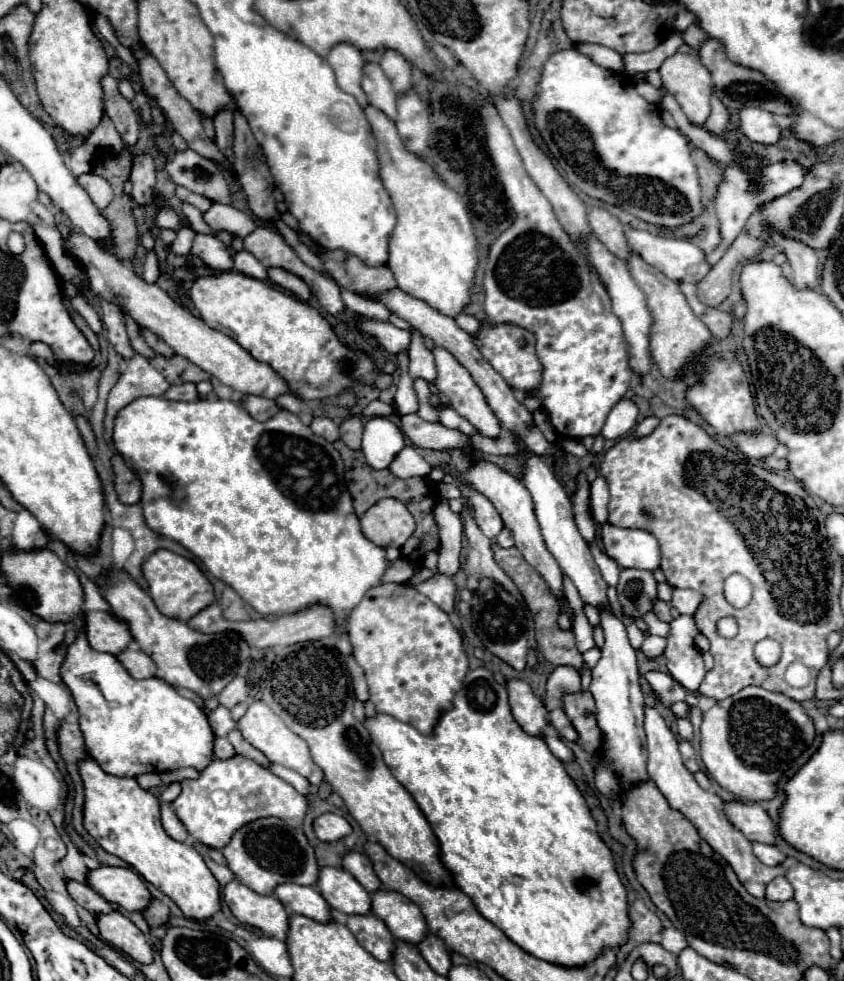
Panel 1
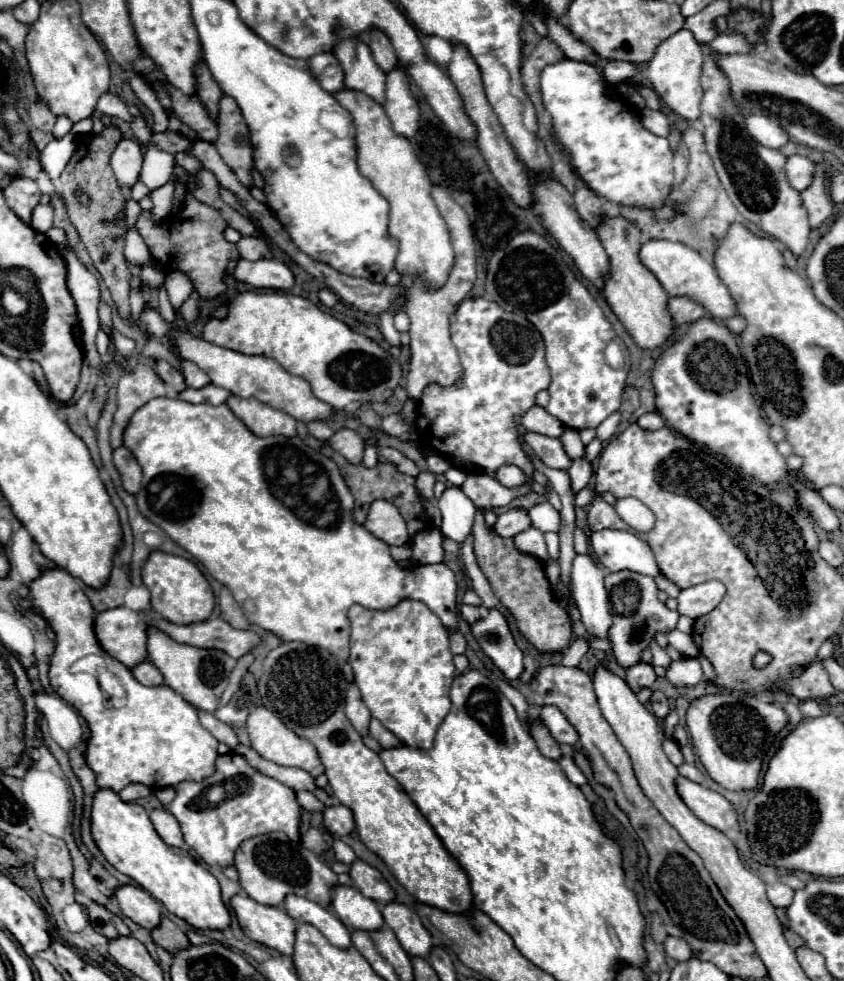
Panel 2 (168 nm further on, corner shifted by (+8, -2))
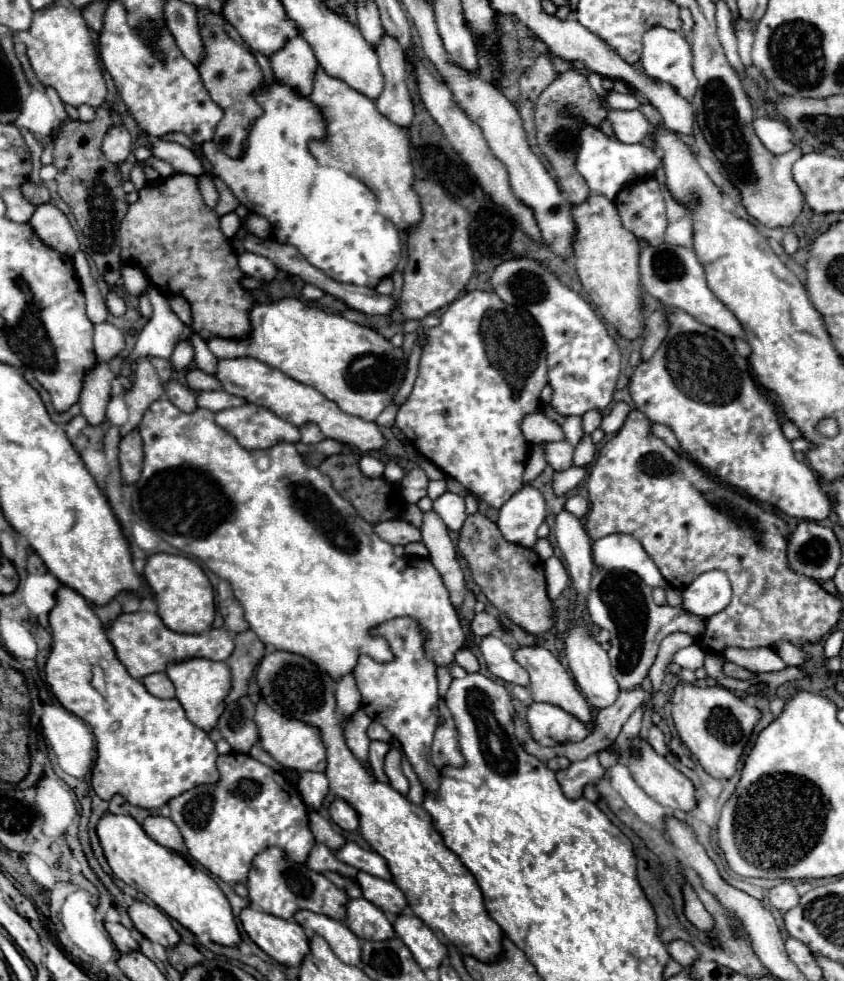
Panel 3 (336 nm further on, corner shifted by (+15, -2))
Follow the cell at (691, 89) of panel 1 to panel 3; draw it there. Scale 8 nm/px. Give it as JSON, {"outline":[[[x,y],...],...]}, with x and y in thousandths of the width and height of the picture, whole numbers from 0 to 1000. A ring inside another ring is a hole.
{"outline":[[[776,27],[769,33],[764,33],[759,65],[762,65],[762,71],[769,80],[790,84],[802,92],[802,96],[807,100],[812,100],[816,104],[821,102],[821,96],[823,96],[823,90],[826,90],[826,80],[821,77],[821,69],[819,69],[819,47],[816,47],[809,33],[790,31],[790,29],[783,29],[783,27]]]}

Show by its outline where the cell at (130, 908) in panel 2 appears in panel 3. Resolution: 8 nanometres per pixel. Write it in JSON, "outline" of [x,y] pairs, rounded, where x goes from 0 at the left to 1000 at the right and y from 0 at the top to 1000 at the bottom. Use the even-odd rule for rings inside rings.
{"outline":[[[160,917],[153,926],[153,936],[158,938],[158,944],[174,954],[179,960],[188,960],[191,964],[205,964],[210,962],[214,956],[212,952],[205,948],[200,936],[184,924],[169,917]]]}

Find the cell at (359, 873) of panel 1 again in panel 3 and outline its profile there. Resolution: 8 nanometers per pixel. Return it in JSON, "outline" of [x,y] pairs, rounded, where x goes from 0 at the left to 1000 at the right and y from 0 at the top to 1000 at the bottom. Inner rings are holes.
{"outline":[[[425,889],[421,893],[421,897],[428,903],[430,915],[435,915],[440,922],[451,926],[459,934],[466,936],[482,926],[480,911],[463,897],[454,897],[454,895],[440,893],[435,889]]]}

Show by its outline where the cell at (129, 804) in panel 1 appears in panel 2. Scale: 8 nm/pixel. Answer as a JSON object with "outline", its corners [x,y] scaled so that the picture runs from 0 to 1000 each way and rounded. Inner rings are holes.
{"outline":[[[116,805],[111,811],[111,822],[109,822],[109,852],[128,879],[140,889],[156,895],[166,905],[178,909],[185,917],[190,917],[199,930],[209,932],[211,936],[220,938],[225,944],[235,948],[268,948],[273,944],[273,928],[263,919],[258,897],[244,887],[241,881],[232,879],[223,869],[199,862],[185,850],[173,826],[166,820],[145,818],[142,811],[133,805]]]}

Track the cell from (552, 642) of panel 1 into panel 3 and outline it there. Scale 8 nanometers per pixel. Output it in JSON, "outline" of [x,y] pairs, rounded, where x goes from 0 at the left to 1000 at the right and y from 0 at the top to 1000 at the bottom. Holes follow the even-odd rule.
{"outline":[[[565,522],[553,526],[546,538],[544,563],[553,571],[563,595],[570,599],[577,612],[605,634],[617,638],[622,644],[636,648],[658,640],[660,632],[658,632],[655,616],[646,601],[643,573],[634,565],[634,561],[603,555],[598,548],[594,548],[589,534],[582,532],[570,522]]]}

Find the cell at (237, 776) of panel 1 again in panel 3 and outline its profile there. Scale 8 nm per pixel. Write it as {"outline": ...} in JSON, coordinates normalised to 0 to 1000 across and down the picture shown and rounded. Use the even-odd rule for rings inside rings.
{"outline":[[[271,767],[267,771],[259,771],[257,785],[259,785],[259,797],[233,801],[233,803],[222,805],[214,811],[207,811],[205,815],[198,818],[198,822],[203,826],[200,834],[210,840],[224,871],[236,881],[241,881],[250,891],[255,891],[257,895],[262,895],[264,899],[271,899],[271,901],[290,899],[300,873],[319,862],[335,864],[340,869],[340,875],[347,879],[361,879],[373,854],[366,846],[364,824],[354,811],[354,805],[328,785],[300,775],[295,769],[286,769],[286,767]]]}

